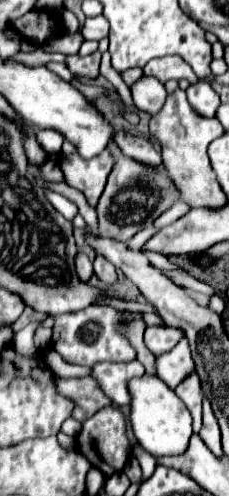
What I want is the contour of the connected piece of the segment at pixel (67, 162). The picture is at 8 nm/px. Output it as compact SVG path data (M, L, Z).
M65 141L61 149L61 157L59 157L61 169L65 173L65 183L83 191L83 195L87 197L87 203L91 207L97 207L107 175L119 155L121 155L121 149L113 141L111 147L103 155L85 161L79 157L75 147L71 147L71 143Z

